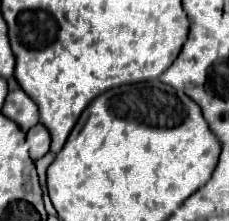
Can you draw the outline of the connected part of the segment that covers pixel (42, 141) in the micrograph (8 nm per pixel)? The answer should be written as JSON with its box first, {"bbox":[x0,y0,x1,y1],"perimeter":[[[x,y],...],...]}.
{"bbox":[27,122,51,160],"perimeter":[[[39,122],[35,124],[29,132],[27,132],[27,144],[29,144],[29,154],[33,160],[41,158],[43,154],[49,152],[51,148],[51,136],[49,130],[45,130],[45,126]]]}

